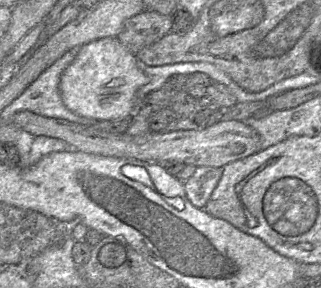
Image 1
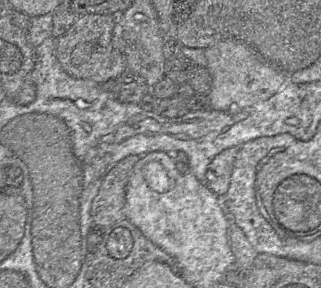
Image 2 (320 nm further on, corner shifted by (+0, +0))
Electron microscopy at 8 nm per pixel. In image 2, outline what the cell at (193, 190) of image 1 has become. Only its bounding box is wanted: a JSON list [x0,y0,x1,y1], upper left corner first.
[204,148,238,198]

